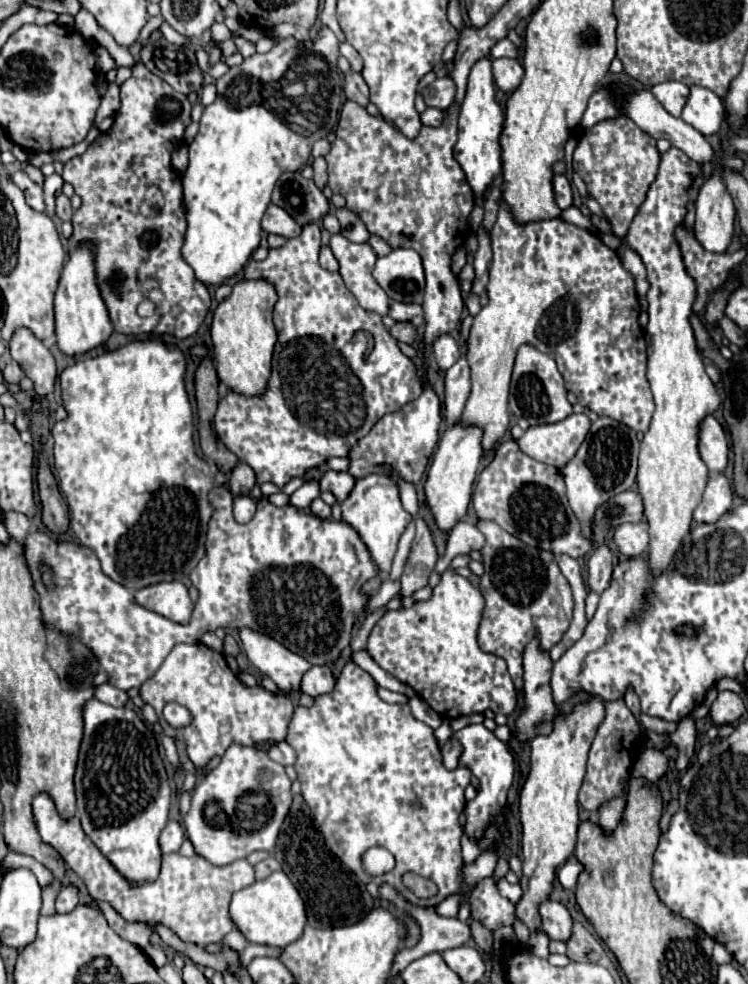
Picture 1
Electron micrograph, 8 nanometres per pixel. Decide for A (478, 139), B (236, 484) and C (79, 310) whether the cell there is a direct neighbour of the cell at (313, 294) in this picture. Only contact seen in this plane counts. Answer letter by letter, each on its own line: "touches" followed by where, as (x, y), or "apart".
A: apart
B: touches (251, 468)
C: apart

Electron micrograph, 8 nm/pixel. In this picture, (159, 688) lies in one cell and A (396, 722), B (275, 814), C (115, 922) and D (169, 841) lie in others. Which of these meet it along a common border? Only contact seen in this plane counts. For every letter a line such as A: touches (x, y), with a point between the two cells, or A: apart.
A: touches (289, 723)
B: touches (238, 744)
C: apart
D: apart

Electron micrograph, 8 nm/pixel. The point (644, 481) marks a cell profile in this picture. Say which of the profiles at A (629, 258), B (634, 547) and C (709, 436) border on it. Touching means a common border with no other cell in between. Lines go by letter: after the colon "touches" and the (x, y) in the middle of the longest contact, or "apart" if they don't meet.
A: touches (642, 261)
B: touches (648, 535)
C: touches (698, 444)

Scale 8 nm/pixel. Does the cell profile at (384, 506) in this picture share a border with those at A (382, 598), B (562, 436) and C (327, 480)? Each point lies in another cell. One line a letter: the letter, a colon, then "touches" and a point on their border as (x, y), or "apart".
A: touches (379, 589)
B: apart
C: touches (349, 493)

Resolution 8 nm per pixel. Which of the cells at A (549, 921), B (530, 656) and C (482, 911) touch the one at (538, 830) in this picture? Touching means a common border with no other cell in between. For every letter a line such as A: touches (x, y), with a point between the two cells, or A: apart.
A: touches (540, 914)
B: touches (546, 734)
C: touches (514, 911)

